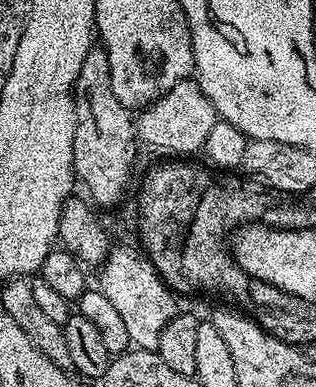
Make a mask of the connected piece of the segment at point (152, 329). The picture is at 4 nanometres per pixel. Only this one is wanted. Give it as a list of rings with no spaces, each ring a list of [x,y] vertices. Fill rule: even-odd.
[[[111,247],[99,269],[101,272],[96,282],[100,292],[117,308],[117,313],[125,324],[126,334],[130,335],[131,345],[155,351],[165,322],[176,315],[178,305],[173,291],[154,270],[153,264],[143,253],[134,250]]]

